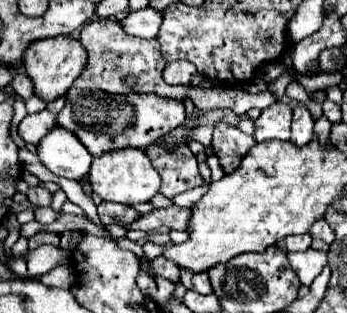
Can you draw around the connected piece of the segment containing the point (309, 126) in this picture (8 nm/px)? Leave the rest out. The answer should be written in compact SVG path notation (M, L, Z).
M307 107L293 109L293 125L291 125L291 143L297 147L305 147L313 139L313 117Z

